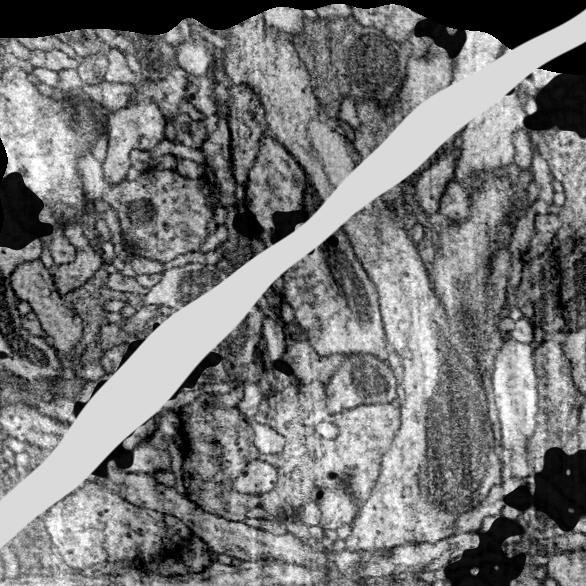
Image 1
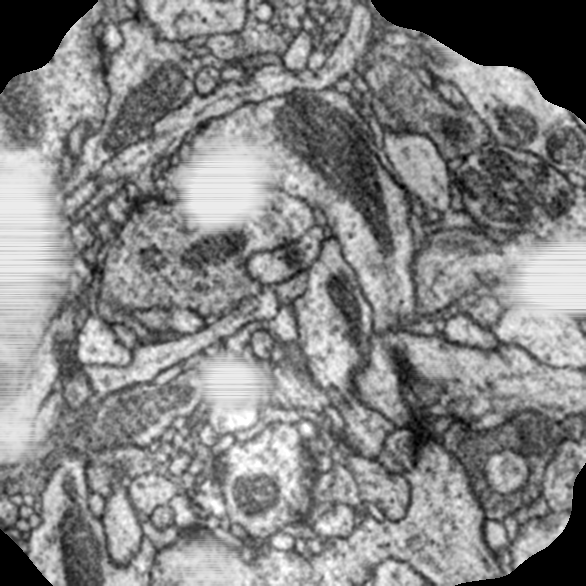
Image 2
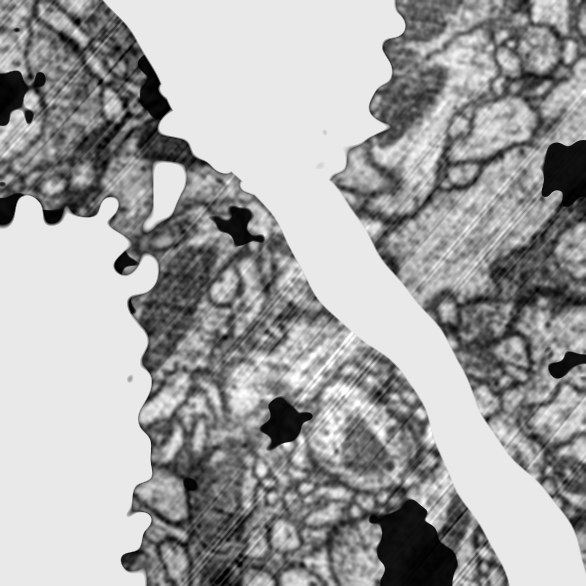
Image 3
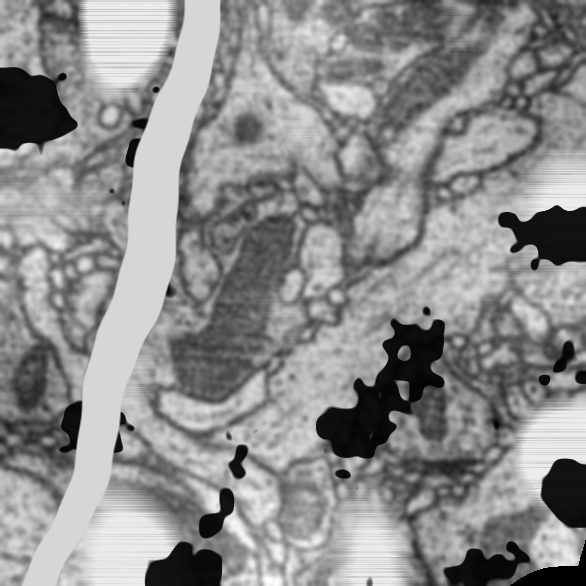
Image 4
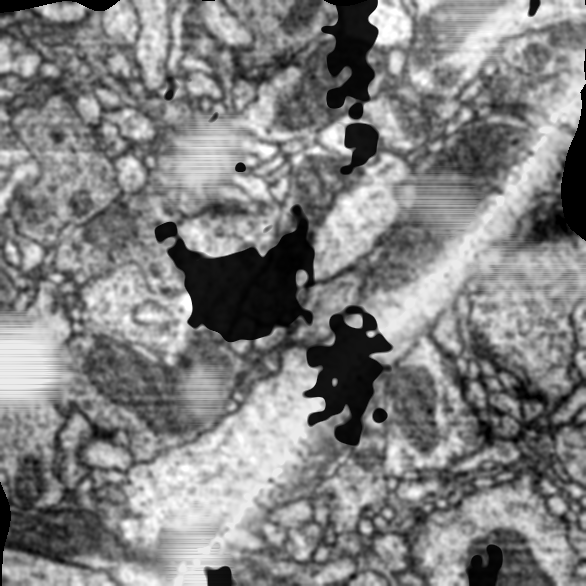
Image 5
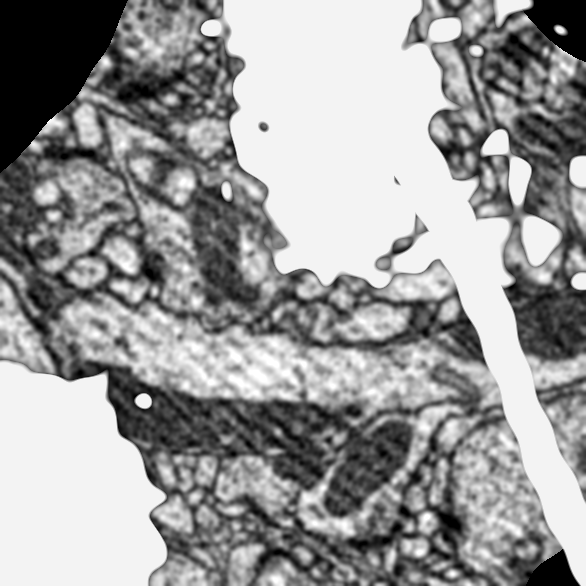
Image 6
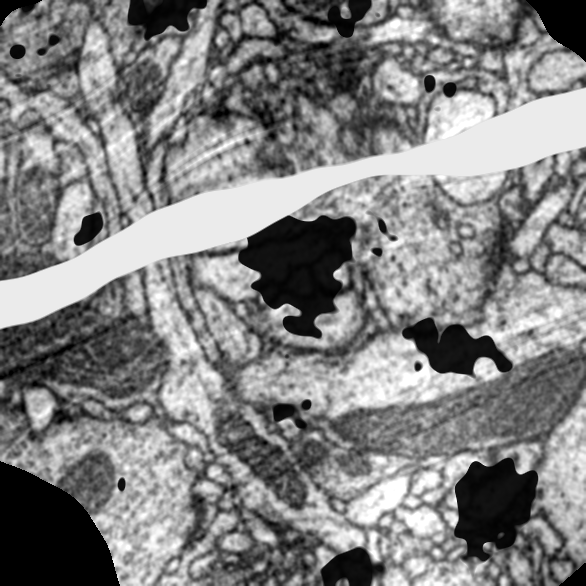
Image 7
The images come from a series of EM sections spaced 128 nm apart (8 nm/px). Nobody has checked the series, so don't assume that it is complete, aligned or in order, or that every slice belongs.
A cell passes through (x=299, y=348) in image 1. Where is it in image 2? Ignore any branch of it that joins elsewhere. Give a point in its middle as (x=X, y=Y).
(x=288, y=293)

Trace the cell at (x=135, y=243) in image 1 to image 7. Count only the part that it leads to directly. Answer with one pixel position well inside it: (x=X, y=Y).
(x=273, y=484)

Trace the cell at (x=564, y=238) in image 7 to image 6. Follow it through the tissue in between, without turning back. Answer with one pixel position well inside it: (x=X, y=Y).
(x=99, y=198)

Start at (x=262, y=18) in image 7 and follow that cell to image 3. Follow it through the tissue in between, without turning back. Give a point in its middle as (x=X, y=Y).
(x=114, y=108)

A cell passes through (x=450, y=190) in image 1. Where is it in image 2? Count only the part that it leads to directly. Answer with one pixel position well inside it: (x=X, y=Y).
(x=486, y=311)

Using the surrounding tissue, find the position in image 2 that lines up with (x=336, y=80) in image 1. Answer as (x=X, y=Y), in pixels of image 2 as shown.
(x=482, y=443)

